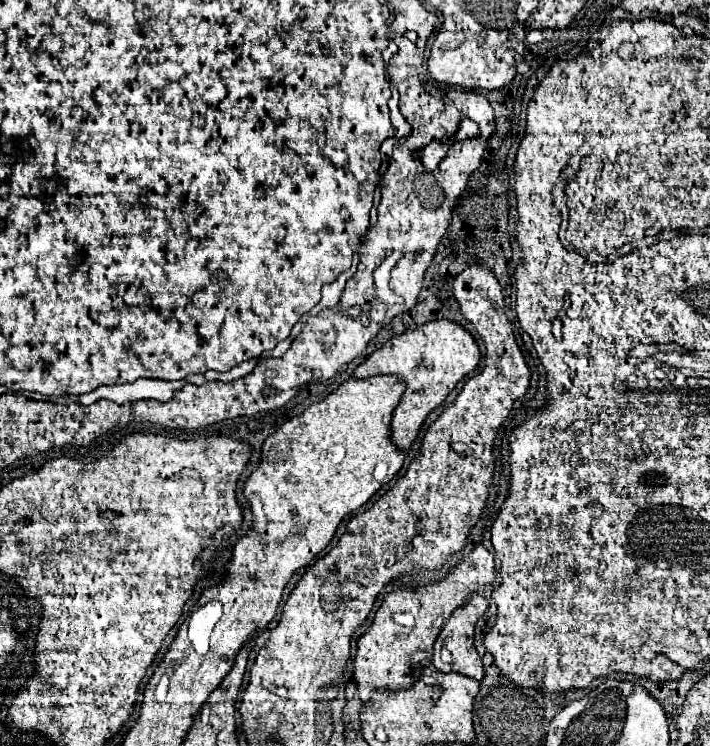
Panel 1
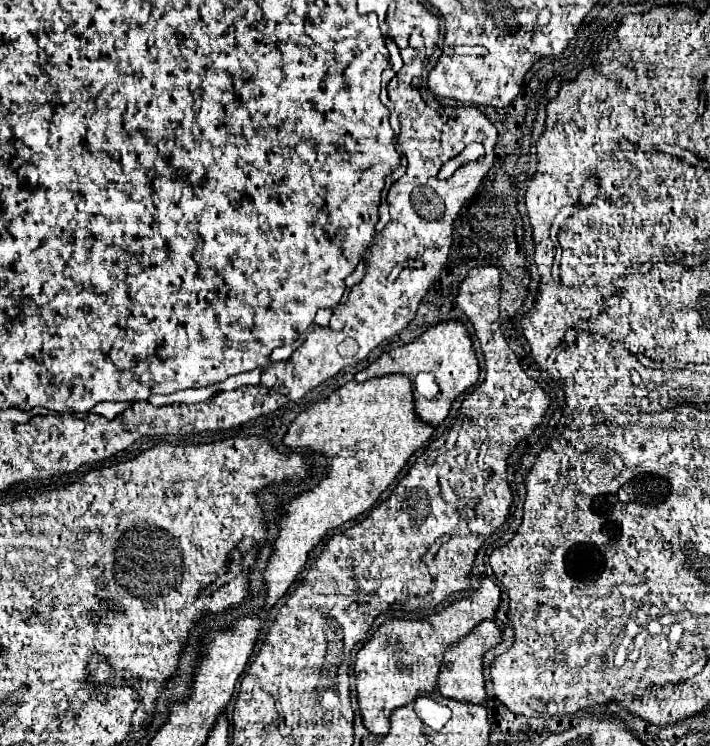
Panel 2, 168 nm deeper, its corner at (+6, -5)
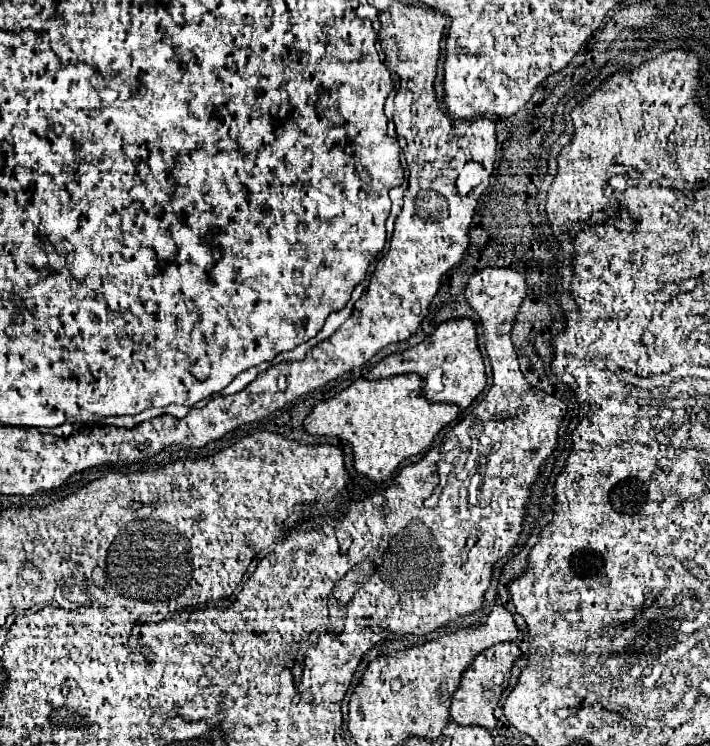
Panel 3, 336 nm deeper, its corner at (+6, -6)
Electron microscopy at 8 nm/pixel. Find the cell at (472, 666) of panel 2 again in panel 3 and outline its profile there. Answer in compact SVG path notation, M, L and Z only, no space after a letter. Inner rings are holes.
M497 643L495 647L481 651L471 661L471 667L463 671L463 679L455 695L451 697L451 719L457 721L459 725L481 725L481 727L493 729L497 723L493 711L501 699L501 691L507 687L509 669L519 655L521 655L521 649L515 643Z

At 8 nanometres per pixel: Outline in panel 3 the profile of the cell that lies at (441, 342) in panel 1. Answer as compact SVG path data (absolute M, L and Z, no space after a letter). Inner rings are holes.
M449 319L435 327L435 331L425 337L423 343L405 349L401 353L393 353L379 361L375 369L367 375L367 379L383 379L401 373L417 373L423 378L424 396L432 402L441 402L465 409L473 403L473 399L485 389L485 365L477 347L475 323L471 319Z

